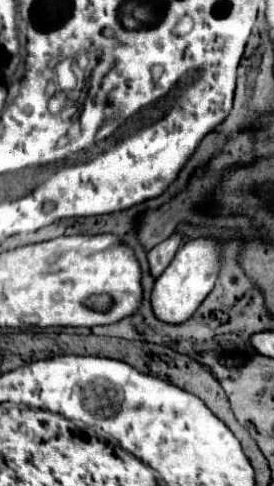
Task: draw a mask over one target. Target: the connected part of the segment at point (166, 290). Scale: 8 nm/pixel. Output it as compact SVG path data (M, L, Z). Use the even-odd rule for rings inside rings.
M195 239L183 245L171 265L155 281L151 291L151 309L163 323L185 323L199 309L203 299L211 293L219 273L219 241L217 239Z

